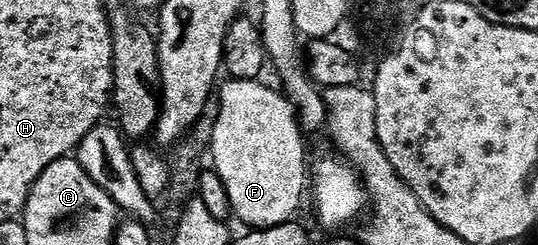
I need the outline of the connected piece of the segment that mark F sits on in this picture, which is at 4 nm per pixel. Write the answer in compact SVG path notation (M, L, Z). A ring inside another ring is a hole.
M231 79L226 85L222 84L219 87L220 114L214 126L209 151L210 160L214 162L213 169L226 184L233 215L250 224L249 227L252 228L281 226L282 223L289 221L293 217L292 213L300 206L304 190L306 194L308 182L308 163L306 164L306 150L302 138L304 134L295 106L281 91L276 92L261 84L259 81Z

